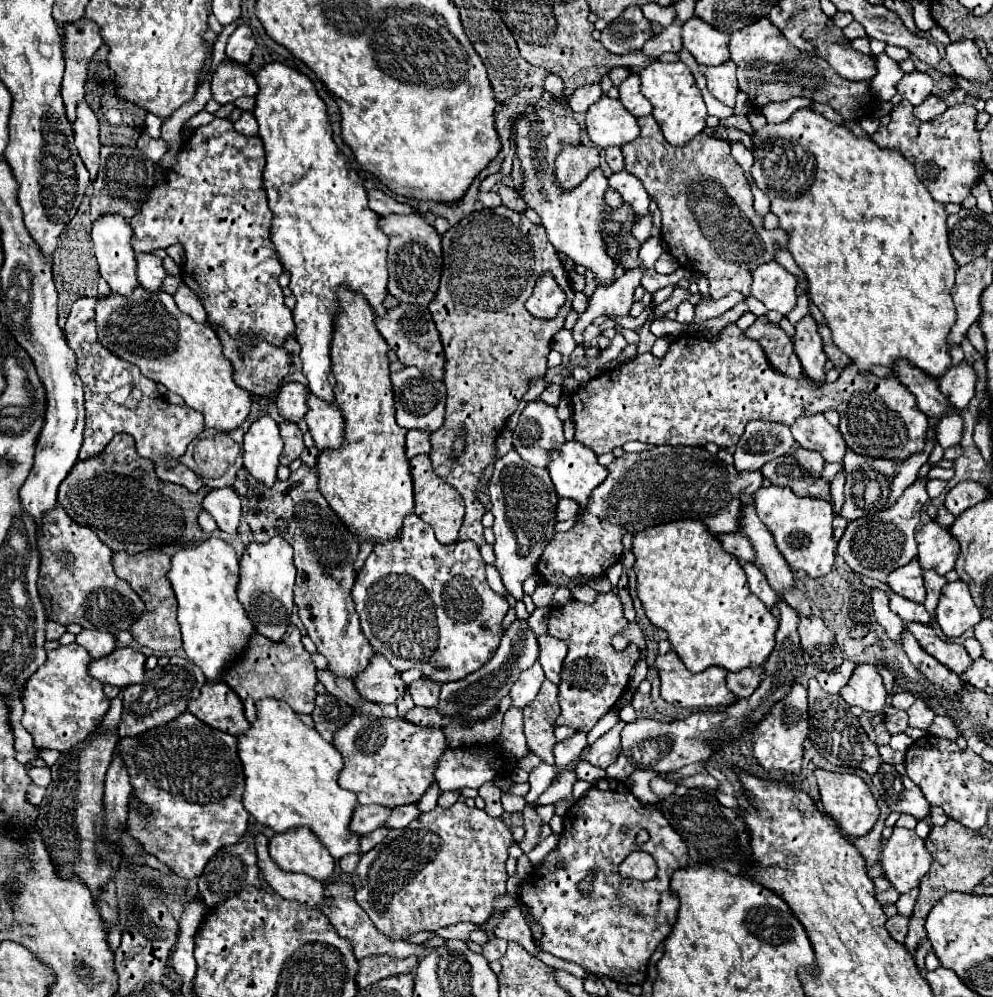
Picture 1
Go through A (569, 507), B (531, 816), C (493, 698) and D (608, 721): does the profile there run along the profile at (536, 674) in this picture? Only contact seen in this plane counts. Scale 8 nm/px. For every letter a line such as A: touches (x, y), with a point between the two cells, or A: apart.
A: apart
B: apart
C: touches (520, 674)
D: apart

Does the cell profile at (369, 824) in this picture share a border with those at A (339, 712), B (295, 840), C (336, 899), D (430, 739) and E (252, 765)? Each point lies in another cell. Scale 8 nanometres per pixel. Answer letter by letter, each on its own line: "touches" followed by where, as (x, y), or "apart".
A: apart
B: apart
C: apart
D: touches (375, 804)
E: touches (350, 822)

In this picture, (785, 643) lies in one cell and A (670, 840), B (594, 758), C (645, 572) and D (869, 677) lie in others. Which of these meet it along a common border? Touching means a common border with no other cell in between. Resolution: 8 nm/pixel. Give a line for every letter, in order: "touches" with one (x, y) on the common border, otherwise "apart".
A: touches (614, 778)
B: touches (619, 746)
C: touches (775, 643)
D: apart

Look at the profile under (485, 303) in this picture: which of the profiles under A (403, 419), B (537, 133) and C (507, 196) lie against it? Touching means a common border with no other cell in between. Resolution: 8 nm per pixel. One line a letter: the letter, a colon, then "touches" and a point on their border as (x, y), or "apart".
A: touches (444, 407)
B: touches (549, 239)
C: touches (512, 210)

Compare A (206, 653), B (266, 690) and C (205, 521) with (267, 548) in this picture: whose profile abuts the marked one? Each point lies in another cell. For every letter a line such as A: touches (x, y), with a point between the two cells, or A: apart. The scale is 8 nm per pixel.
A: touches (241, 602)
B: touches (270, 638)
C: apart

